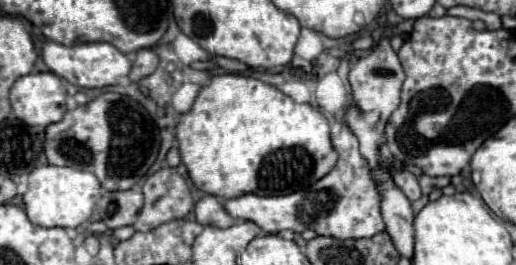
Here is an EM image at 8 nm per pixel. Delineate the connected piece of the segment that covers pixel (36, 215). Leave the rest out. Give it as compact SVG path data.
M43 165L29 173L29 189L23 195L25 213L33 225L39 227L79 227L91 219L97 199L101 197L101 185L95 175L73 167Z

